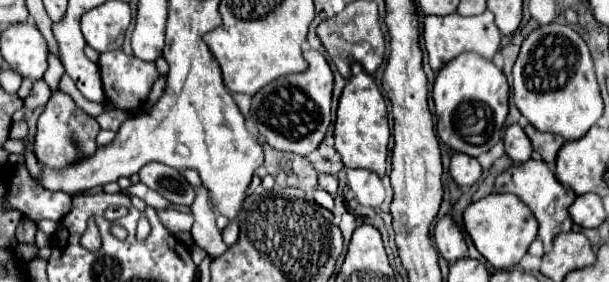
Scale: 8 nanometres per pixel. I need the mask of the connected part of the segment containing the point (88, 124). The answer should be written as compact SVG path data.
M55 90L37 122L37 134L35 134L37 160L51 168L61 168L63 164L81 160L83 156L91 156L91 152L95 152L97 148L95 144L97 132L99 132L97 120L85 114L81 108L77 108L77 104L69 94Z

